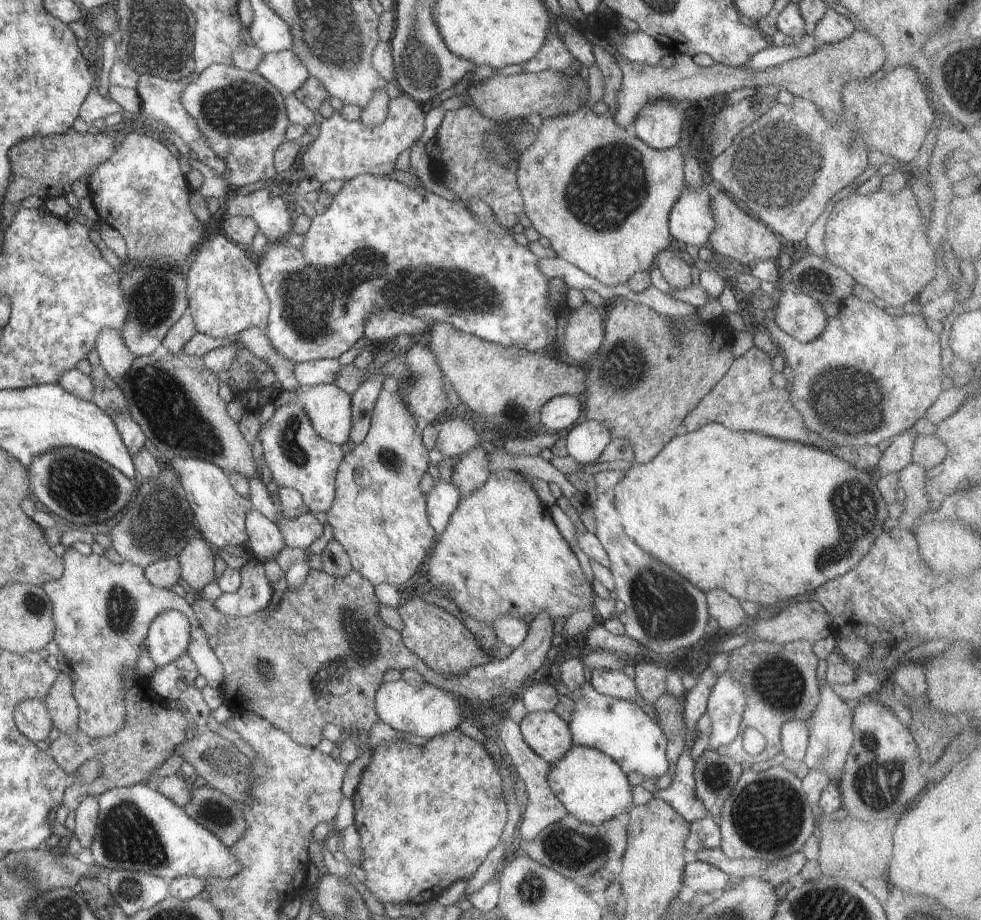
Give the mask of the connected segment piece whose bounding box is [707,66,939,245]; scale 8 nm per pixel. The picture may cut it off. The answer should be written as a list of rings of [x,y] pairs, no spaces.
[[[904,66],[893,69],[888,76],[884,76],[884,80],[878,80],[878,82],[872,82],[872,80],[851,81],[843,89],[843,114],[838,121],[826,120],[816,105],[796,96],[794,96],[794,104],[792,106],[775,102],[773,108],[767,114],[760,116],[760,118],[754,120],[752,124],[748,124],[748,126],[738,134],[738,137],[730,144],[727,150],[724,150],[722,154],[714,157],[714,160],[709,162],[710,166],[709,169],[707,169],[707,176],[710,183],[726,191],[730,195],[730,198],[735,200],[740,207],[747,210],[752,217],[760,220],[765,226],[768,226],[773,233],[776,233],[780,237],[783,244],[796,244],[796,242],[799,242],[804,245],[806,234],[808,234],[810,227],[817,221],[817,218],[821,216],[821,213],[826,210],[828,202],[830,202],[838,192],[849,190],[857,178],[867,169],[869,166],[869,151],[880,151],[913,167],[928,132],[931,130],[931,127],[936,124],[935,120],[939,116],[939,112],[933,104],[932,99],[926,98],[928,86],[927,84],[922,84],[921,78],[922,75],[920,72],[914,72],[913,67]]]

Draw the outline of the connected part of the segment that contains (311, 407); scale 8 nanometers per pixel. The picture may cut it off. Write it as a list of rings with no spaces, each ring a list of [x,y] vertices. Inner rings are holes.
[[[336,384],[299,385],[292,392],[282,391],[276,400],[276,405],[282,406],[288,402],[300,404],[300,408],[308,414],[312,427],[324,441],[336,446],[348,443],[351,432],[351,396],[343,392]]]

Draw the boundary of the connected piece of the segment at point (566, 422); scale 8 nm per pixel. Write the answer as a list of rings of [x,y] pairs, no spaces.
[[[556,396],[542,406],[540,423],[548,430],[558,433],[574,427],[580,414],[582,414],[581,404],[575,396]]]

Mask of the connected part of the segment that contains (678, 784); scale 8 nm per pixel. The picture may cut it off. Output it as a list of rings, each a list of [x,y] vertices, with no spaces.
[[[684,750],[674,766],[676,766],[676,770],[672,778],[672,784],[665,790],[659,789],[653,794],[653,797],[660,798],[670,804],[670,807],[674,808],[676,813],[688,823],[704,819],[708,815],[702,802],[696,796],[693,776],[695,761],[690,756],[690,750]]]

